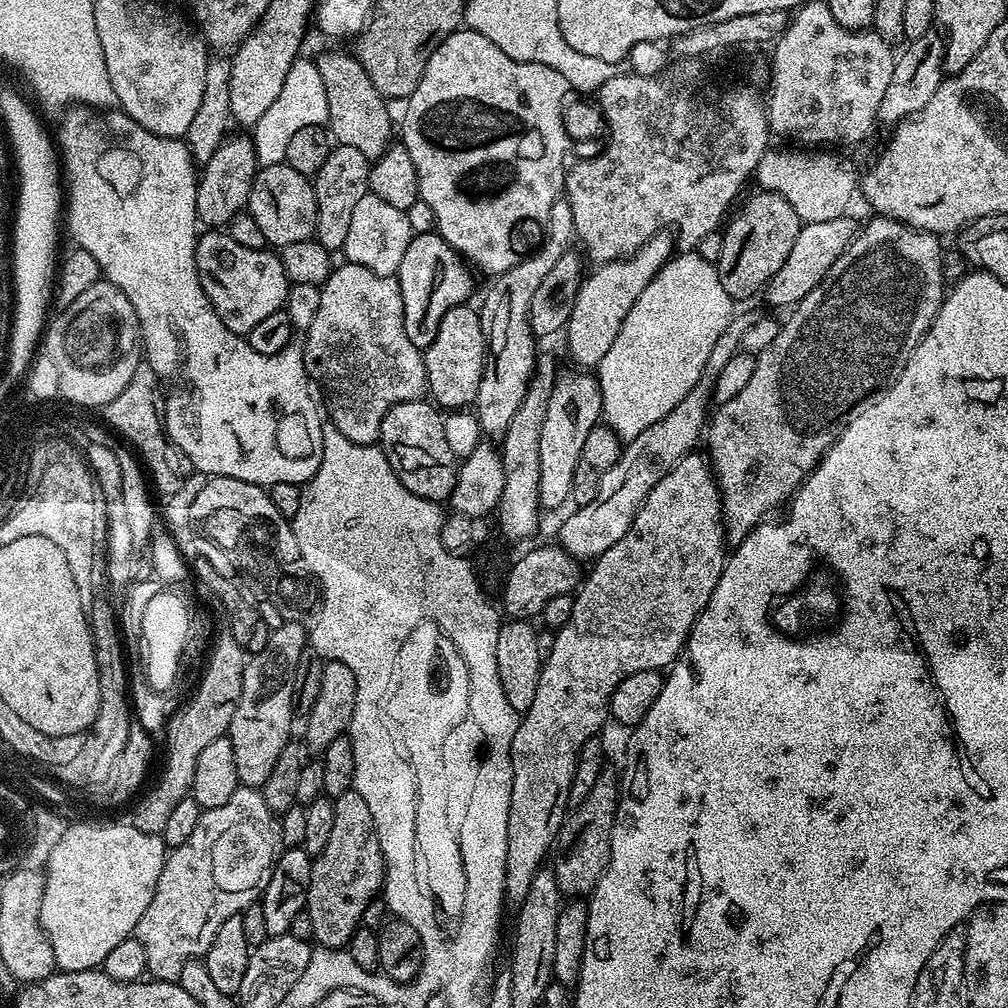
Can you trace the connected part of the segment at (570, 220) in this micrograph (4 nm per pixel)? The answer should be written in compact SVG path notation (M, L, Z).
M561 198L554 202L546 221L547 228L548 236L546 232L542 243L531 256L526 256L522 262L495 277L493 284L496 285L488 296L489 308L482 312L487 328L488 355L484 358L484 373L478 386L474 413L485 437L503 437L510 420L514 418L514 412L518 406L522 406L522 398L526 398L526 386L532 377L532 367L538 355L538 340L532 335L528 321L530 298L534 298L534 290L538 290L550 266L554 266L554 262L558 262L558 258L569 251L568 239L571 241L574 236L574 214L567 199Z

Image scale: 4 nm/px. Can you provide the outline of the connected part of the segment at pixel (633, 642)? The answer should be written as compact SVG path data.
M689 454L683 456L663 478L650 490L650 494L640 503L640 509L636 511L634 522L610 550L596 557L592 568L587 569L582 583L575 589L572 596L572 609L566 626L555 629L554 646L551 647L551 655L540 665L540 677L538 678L538 690L534 694L534 703L530 710L526 710L519 717L517 732L514 734L512 744L512 789L510 790L510 814L506 826L506 870L504 871L504 895L509 901L519 902L526 898L526 892L530 890L530 882L534 882L534 874L538 874L540 868L545 867L550 853L556 843L556 835L564 825L564 817L570 811L568 799L570 798L570 786L574 782L574 770L578 762L578 754L582 746L586 746L588 740L597 735L596 731L604 724L604 719L609 719L608 703L618 686L630 674L638 674L642 670L664 670L676 661L684 644L688 640L690 630L694 622L706 610L706 602L710 602L710 594L714 594L714 586L718 586L718 578L722 578L726 548L724 552L724 536L726 537L726 525L722 511L722 497L720 486L716 481L711 463L703 455Z

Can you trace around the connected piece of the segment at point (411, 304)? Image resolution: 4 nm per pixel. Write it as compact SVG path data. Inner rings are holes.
M433 230L413 235L402 257L398 279L404 295L406 338L410 338L416 348L428 348L430 342L434 342L434 334L438 334L438 326L446 312L469 299L467 296L472 292L471 275L473 273L464 257L455 252L439 232Z

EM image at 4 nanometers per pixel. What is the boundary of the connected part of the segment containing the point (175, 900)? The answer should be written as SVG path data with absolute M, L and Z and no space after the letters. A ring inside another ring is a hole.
M237 786L224 805L203 809L190 838L167 853L154 898L150 898L150 906L146 906L146 914L142 914L136 927L134 939L142 942L146 952L147 975L153 980L179 981L186 962L201 959L208 953L218 926L226 918L241 915L243 908L252 903L253 907L263 897L281 851L280 822L277 813L266 806L261 789Z

